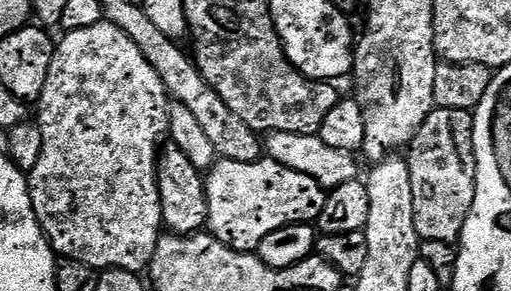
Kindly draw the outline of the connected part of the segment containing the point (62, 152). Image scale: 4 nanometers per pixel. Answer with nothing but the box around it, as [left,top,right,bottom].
[27,20,172,274]

